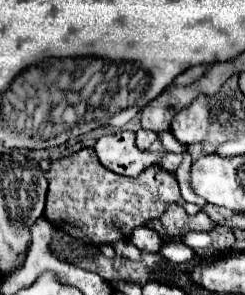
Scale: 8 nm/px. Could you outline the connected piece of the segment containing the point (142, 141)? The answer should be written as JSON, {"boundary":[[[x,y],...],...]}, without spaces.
{"boundary":[[[139,129],[137,131],[137,147],[139,149],[149,149],[149,145],[157,139],[155,131],[147,131],[147,129]]]}

